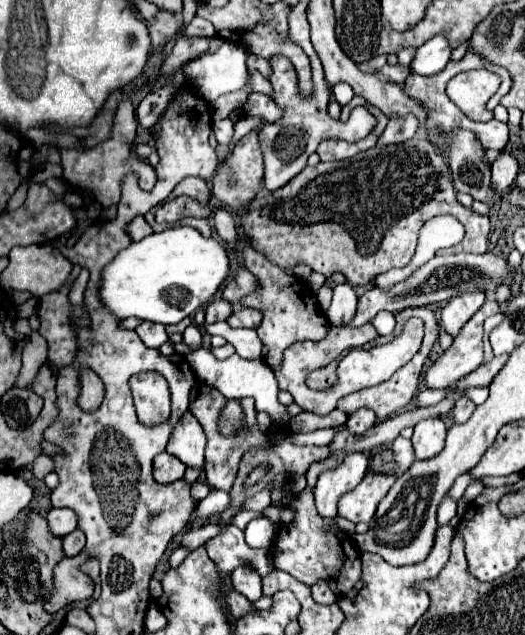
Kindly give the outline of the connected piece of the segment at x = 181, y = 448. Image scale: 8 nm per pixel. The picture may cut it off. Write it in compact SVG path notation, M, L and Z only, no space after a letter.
M187 411L173 427L173 433L167 443L167 453L181 459L187 467L203 469L205 445L207 445L207 437L199 421L193 417L193 413Z

